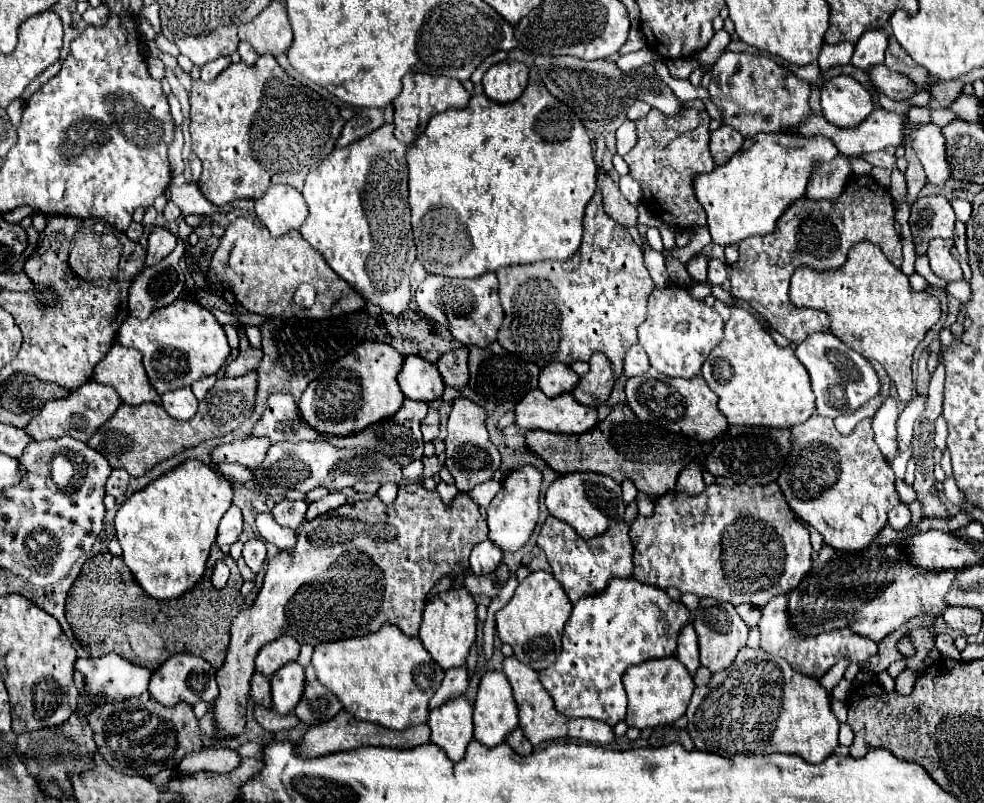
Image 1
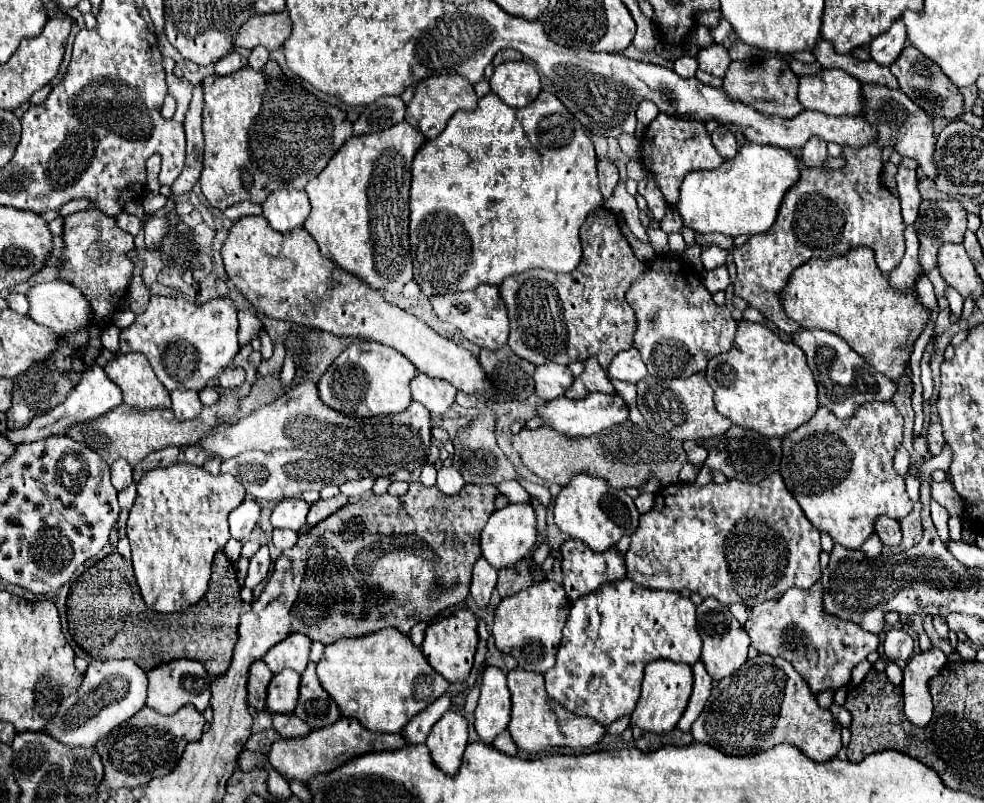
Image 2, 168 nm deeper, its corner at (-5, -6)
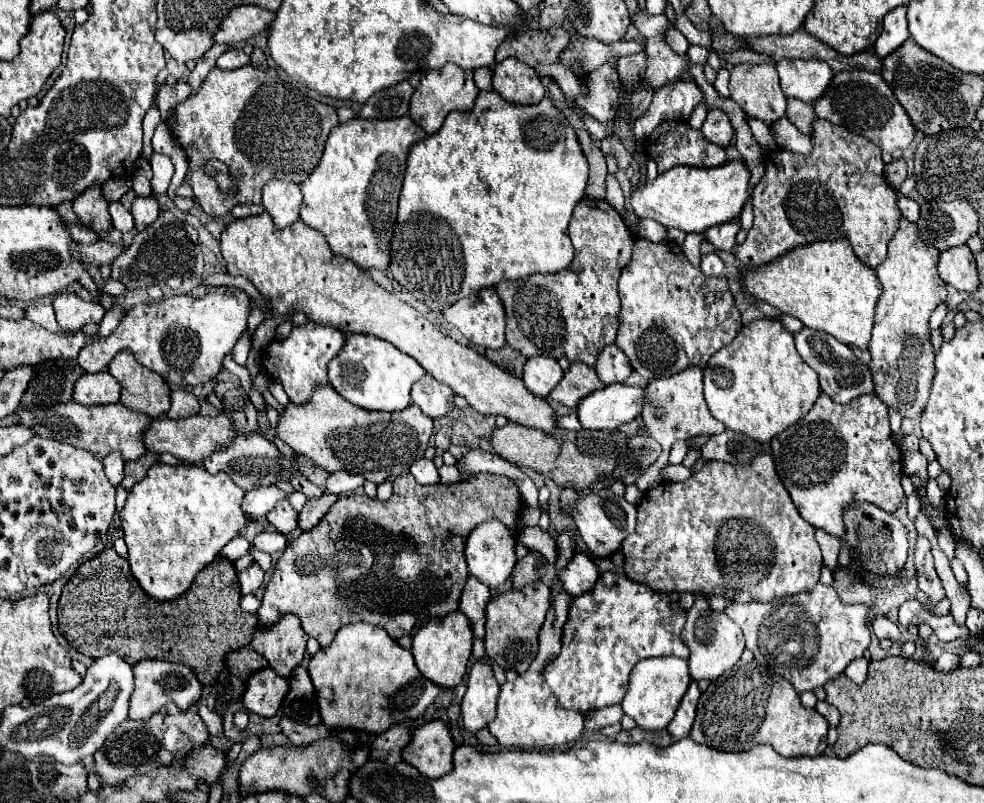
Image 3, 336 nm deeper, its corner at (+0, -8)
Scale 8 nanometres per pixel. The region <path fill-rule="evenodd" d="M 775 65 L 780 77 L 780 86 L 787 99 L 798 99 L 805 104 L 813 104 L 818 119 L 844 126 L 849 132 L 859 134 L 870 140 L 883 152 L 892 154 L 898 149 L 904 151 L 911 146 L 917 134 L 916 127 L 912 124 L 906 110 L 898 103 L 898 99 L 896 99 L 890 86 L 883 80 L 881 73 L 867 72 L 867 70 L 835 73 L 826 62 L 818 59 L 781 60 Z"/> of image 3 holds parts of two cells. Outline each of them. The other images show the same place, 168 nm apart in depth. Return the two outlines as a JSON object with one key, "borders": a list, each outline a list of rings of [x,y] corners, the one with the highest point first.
{"borders":[[[[818,59],[781,60],[775,65],[787,99],[798,99],[805,104],[822,99],[834,79],[835,72]]],[[[867,70],[834,73],[828,91],[813,105],[818,119],[844,126],[849,132],[867,138],[883,152],[890,154],[898,149],[904,151],[909,148],[917,134],[910,116],[898,103],[898,99],[883,80],[881,73],[867,72]]]]}

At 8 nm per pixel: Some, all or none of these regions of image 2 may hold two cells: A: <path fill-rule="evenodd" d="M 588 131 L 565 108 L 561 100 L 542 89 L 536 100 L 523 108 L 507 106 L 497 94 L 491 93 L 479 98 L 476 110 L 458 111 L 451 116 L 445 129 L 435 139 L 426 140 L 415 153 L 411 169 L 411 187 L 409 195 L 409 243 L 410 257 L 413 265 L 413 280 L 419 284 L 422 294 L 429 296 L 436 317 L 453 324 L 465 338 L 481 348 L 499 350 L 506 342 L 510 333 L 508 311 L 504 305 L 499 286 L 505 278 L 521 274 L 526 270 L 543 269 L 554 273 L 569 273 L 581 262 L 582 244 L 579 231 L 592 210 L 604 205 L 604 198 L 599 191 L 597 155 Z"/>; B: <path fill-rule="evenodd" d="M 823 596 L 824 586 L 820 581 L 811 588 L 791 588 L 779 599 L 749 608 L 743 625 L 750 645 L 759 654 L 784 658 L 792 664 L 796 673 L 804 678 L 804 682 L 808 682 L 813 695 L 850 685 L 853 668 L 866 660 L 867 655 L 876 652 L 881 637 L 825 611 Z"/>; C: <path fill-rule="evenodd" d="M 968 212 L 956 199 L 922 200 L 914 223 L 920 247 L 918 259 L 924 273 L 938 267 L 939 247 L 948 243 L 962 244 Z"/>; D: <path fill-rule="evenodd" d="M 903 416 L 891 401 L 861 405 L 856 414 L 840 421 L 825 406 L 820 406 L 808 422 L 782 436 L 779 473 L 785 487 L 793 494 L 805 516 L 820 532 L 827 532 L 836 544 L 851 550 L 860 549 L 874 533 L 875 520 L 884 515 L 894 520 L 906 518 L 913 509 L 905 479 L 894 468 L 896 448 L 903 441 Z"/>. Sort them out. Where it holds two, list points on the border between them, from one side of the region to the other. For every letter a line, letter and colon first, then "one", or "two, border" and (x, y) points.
A: two, border (498, 287), (494, 284), (485, 283), (478, 285), (474, 289), (454, 291), (430, 297)
B: one
C: one
D: one

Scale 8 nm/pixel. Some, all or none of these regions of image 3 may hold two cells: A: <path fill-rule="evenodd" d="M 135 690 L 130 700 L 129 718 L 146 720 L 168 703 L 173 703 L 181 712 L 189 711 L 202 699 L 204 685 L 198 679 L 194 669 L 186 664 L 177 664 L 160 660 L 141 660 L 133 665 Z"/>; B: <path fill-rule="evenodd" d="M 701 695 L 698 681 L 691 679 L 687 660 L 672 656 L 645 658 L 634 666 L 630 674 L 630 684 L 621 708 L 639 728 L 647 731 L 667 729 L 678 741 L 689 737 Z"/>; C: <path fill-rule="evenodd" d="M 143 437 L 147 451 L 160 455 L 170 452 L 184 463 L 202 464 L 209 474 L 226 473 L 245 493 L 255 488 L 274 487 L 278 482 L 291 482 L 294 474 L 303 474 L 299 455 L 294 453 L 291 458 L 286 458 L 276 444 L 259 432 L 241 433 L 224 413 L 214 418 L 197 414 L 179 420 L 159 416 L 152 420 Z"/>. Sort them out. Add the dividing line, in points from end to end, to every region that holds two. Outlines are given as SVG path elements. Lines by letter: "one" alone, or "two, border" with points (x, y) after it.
A: one
B: two, border (691, 679), (675, 710), (675, 714), (666, 726), (667, 728)
C: two, border (241, 433), (227, 447), (215, 451), (202, 463)

